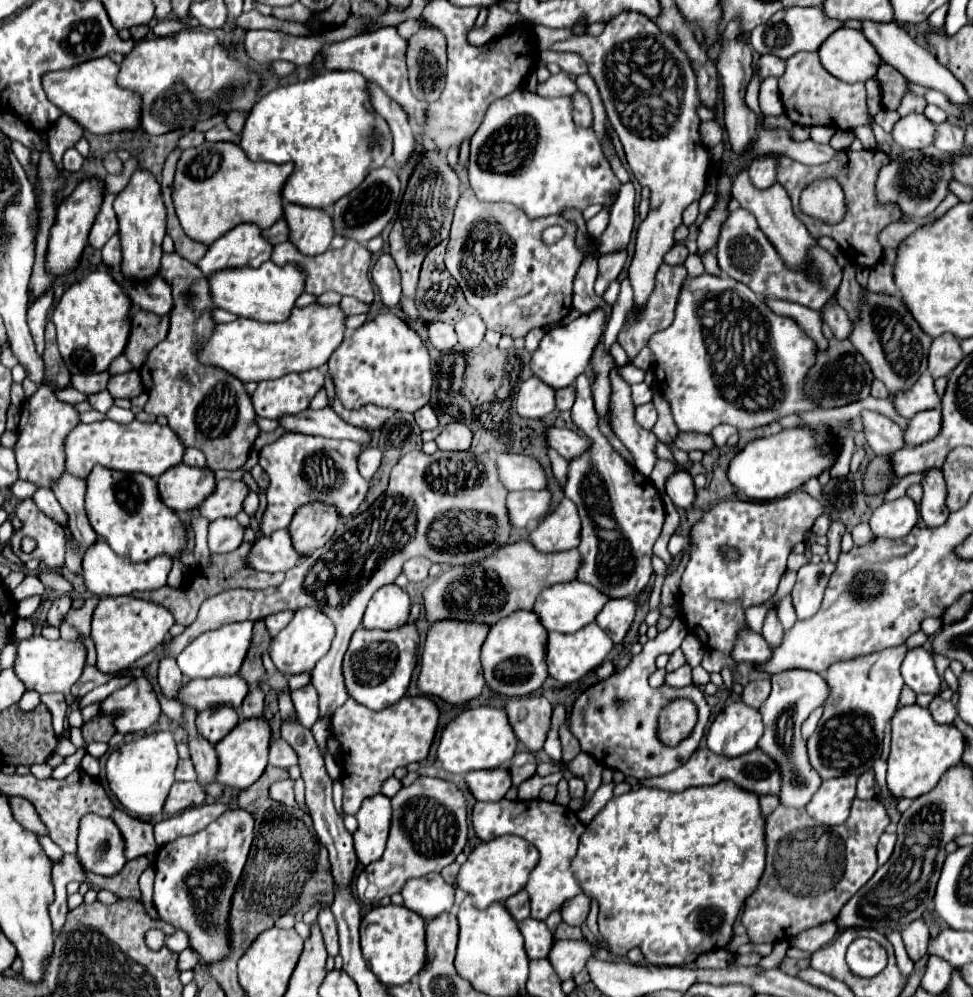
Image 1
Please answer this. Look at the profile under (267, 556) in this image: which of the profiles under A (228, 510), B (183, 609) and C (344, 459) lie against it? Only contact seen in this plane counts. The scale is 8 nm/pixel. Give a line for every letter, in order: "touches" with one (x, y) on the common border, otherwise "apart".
A: apart
B: touches (259, 570)
C: touches (275, 531)

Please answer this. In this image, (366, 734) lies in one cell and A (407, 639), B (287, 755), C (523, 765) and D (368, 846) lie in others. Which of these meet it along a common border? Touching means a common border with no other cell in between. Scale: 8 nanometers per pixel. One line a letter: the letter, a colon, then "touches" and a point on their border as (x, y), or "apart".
A: touches (372, 709)
B: apart
C: apart
D: touches (363, 800)

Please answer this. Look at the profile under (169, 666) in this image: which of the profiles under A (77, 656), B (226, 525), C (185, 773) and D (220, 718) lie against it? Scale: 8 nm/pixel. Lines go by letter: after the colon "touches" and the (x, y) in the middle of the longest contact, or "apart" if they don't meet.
A: apart
B: apart
C: apart
D: apart

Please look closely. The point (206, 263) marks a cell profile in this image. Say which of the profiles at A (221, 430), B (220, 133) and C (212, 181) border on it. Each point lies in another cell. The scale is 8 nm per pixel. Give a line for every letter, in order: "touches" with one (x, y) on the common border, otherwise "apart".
A: touches (201, 270)
B: apart
C: touches (235, 226)

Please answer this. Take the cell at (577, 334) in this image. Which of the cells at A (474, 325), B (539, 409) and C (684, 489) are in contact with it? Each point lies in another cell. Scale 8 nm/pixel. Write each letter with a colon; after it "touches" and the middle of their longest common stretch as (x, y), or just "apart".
A: apart
B: touches (543, 382)
C: apart

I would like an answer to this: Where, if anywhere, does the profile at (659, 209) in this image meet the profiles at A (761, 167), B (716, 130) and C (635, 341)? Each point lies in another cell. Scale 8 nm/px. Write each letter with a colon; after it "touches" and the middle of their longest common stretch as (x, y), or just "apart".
A: apart
B: touches (701, 138)
C: touches (651, 290)

